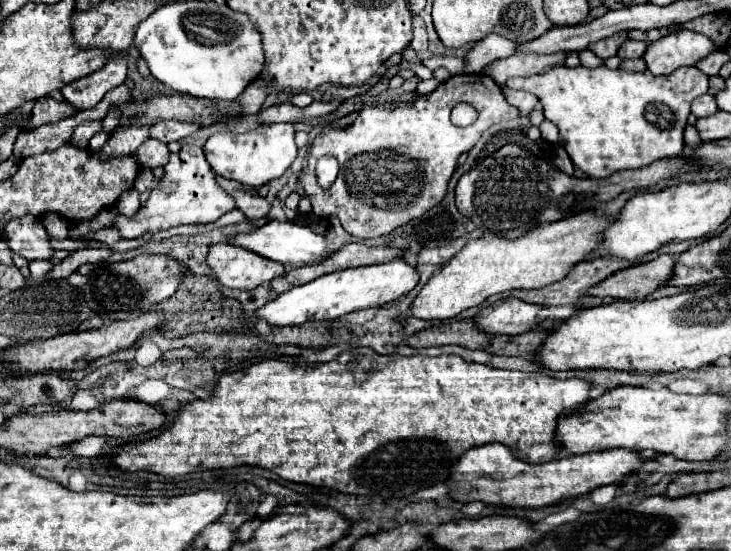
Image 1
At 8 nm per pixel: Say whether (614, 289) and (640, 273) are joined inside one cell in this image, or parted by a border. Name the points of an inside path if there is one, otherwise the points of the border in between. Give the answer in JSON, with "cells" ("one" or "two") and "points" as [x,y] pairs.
{"cells":"one","points":[[627,279]]}

